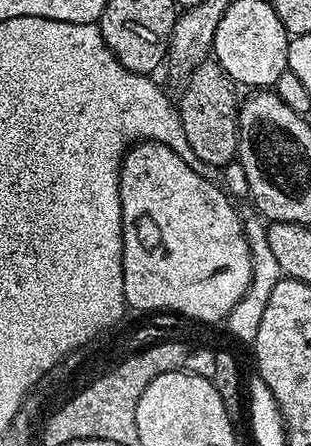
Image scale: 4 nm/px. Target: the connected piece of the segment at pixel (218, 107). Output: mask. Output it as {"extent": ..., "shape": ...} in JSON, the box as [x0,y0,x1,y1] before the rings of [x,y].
{"extent":[179,60,239,168],"shape":[[[206,60],[199,63],[193,73],[184,79],[183,86],[185,91],[181,94],[181,106],[179,105],[180,133],[187,137],[192,151],[200,160],[216,168],[223,168],[237,157],[239,97],[237,98],[235,84],[216,60]]]}

